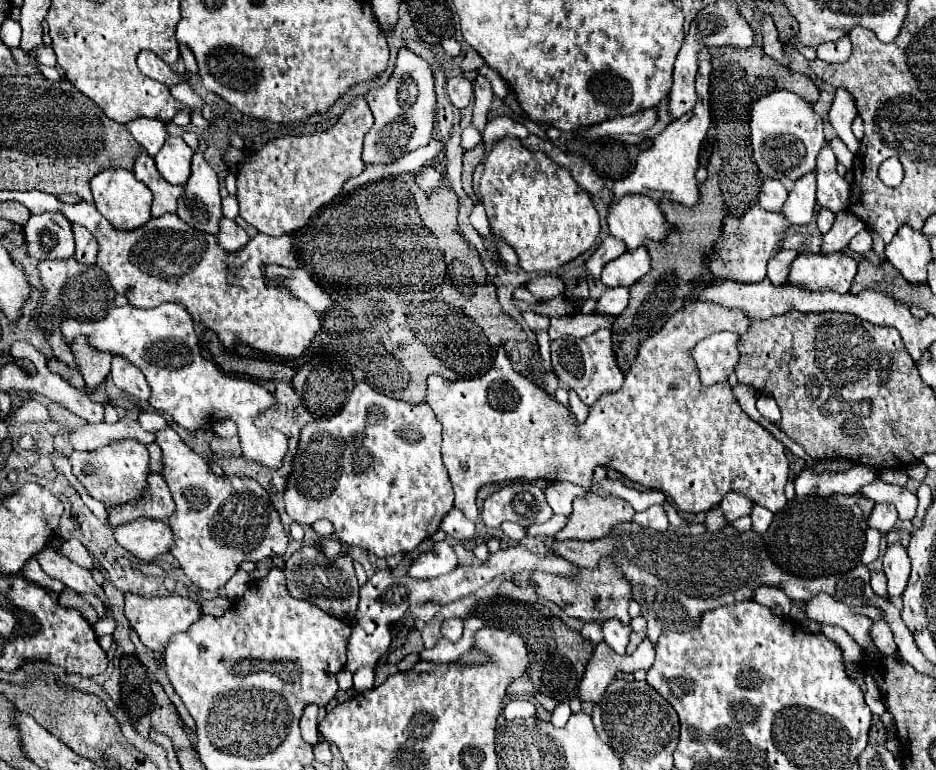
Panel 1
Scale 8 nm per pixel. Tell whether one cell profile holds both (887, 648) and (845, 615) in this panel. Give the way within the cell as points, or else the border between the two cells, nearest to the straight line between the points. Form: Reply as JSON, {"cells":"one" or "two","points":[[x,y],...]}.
{"cells":"two","points":[[882,657],[875,646],[872,637],[872,627],[877,625],[877,622],[885,622]]}

